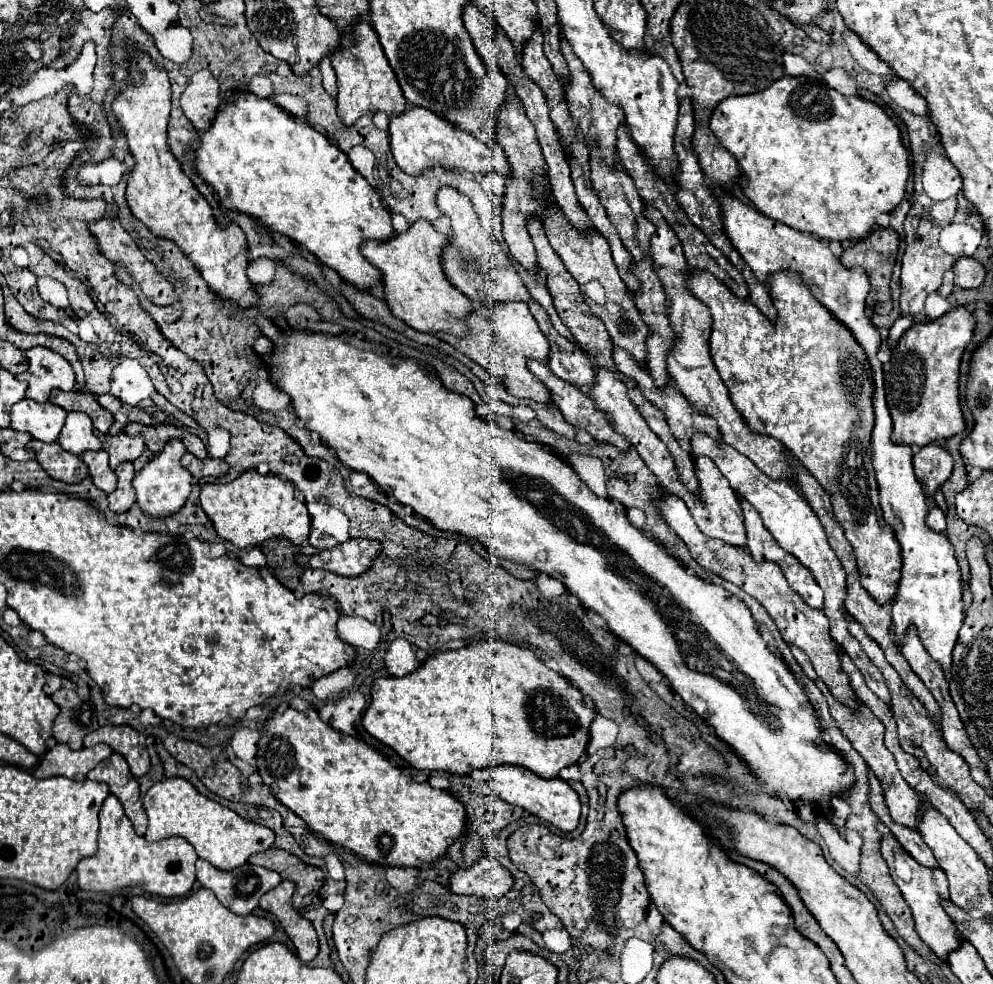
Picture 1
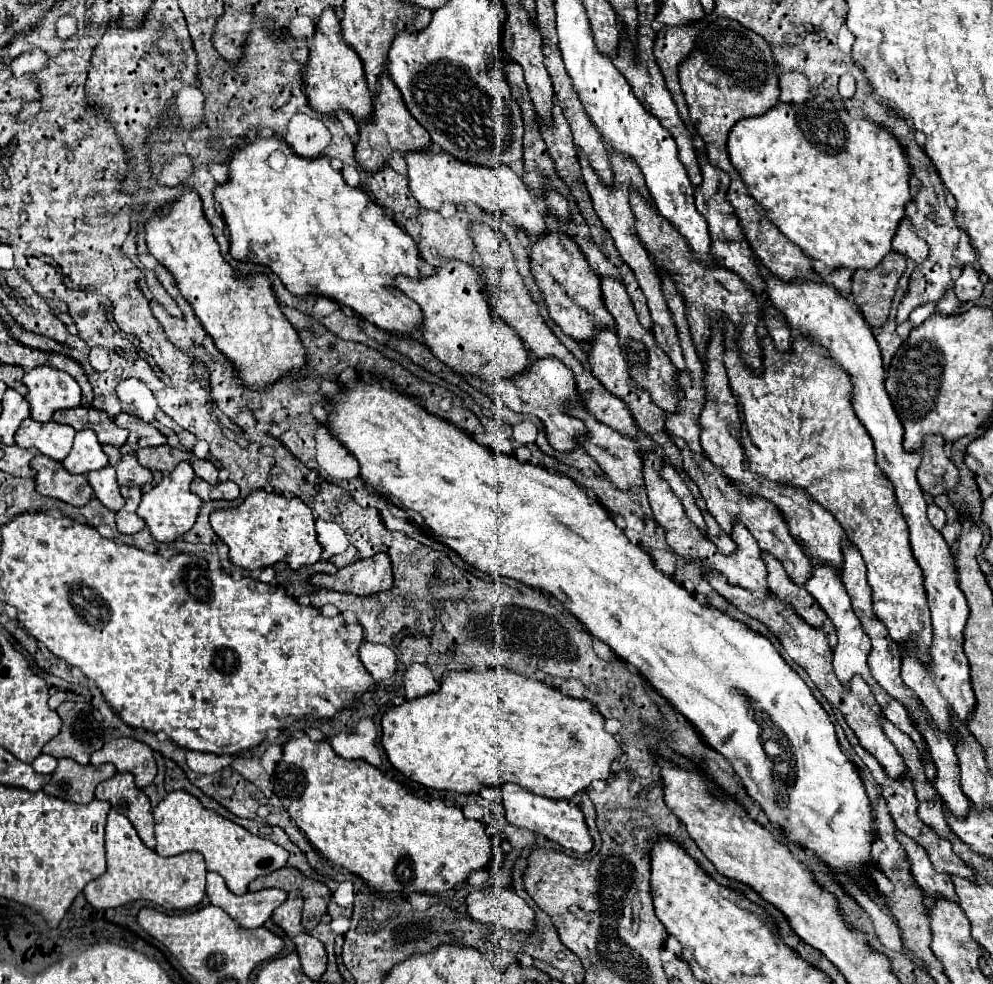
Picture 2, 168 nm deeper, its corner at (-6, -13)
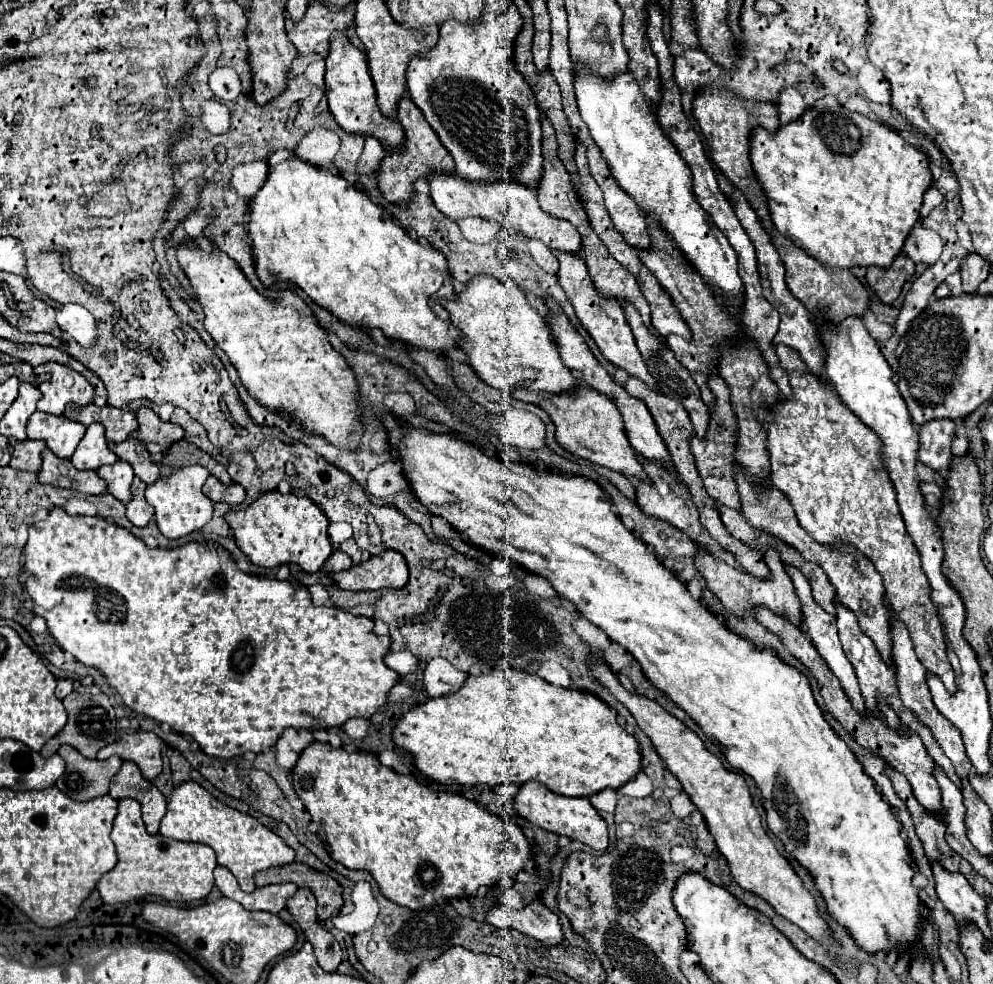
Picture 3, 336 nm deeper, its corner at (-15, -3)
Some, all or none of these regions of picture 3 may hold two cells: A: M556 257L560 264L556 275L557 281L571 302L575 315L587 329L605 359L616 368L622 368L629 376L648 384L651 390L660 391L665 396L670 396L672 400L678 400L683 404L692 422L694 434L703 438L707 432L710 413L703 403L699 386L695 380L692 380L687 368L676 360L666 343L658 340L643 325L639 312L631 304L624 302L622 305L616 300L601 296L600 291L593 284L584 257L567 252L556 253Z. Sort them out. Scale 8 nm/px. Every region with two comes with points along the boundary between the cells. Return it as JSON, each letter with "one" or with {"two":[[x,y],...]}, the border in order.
{"A":{"two":[[622,305],[624,317],[630,327],[638,352],[659,390]]}}

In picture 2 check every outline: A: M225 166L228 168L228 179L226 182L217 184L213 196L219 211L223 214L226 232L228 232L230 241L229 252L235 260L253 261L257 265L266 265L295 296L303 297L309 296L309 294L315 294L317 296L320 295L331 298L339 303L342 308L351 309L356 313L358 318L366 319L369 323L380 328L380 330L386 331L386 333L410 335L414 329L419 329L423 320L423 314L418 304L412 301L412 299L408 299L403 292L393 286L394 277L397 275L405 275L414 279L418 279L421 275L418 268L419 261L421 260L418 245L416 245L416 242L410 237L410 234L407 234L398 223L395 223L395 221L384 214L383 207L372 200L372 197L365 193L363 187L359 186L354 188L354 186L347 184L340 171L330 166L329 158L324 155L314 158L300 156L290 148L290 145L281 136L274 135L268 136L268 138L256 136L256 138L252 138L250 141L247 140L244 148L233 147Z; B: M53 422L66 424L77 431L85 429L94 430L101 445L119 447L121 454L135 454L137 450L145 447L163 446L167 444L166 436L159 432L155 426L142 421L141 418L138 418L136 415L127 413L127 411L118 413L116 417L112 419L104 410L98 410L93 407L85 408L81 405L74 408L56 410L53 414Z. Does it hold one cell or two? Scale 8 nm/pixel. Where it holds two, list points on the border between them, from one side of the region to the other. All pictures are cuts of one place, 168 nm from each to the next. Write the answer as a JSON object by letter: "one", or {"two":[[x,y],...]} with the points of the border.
{"A":"one","B":{"two":[[113,419],[118,426],[123,427],[128,432],[127,438],[119,447]]}}

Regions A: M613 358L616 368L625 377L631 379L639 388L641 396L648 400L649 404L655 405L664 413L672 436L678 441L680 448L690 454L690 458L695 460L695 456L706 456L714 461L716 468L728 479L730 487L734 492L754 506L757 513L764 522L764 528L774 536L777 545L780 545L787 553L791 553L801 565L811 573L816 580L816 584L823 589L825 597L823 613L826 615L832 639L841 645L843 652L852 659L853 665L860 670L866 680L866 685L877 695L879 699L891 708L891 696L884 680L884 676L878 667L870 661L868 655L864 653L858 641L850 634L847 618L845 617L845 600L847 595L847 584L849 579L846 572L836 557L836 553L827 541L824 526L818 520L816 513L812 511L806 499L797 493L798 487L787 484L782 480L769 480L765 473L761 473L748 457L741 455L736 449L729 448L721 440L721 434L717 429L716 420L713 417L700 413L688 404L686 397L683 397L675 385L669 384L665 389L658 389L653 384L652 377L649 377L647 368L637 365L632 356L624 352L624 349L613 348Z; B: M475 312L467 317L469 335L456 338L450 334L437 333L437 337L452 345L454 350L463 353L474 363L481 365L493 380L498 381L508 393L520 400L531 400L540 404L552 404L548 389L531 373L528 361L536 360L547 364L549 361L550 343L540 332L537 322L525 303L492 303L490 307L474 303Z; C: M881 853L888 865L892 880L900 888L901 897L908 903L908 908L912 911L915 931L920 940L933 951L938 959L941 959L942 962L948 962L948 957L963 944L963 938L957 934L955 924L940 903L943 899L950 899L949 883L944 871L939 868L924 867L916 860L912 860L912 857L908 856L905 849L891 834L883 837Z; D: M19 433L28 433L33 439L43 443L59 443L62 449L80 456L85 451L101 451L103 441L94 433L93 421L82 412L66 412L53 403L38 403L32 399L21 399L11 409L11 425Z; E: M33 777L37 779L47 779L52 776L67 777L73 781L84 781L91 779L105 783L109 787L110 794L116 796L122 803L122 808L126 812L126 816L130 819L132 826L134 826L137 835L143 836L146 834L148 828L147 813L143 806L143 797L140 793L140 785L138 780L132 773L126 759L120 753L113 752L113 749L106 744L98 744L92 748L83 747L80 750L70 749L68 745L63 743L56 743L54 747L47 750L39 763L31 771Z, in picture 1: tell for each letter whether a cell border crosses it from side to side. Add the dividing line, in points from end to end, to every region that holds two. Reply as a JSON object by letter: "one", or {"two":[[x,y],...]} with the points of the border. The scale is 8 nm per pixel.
{"A":{"two":[[722,442],[718,444],[710,436],[698,433],[690,442],[690,451],[695,455]]},"B":"one","C":"one","D":{"two":[[67,412],[61,427],[57,441]]},"E":{"two":[[112,751],[110,756],[96,764],[87,773],[87,777]]}}

